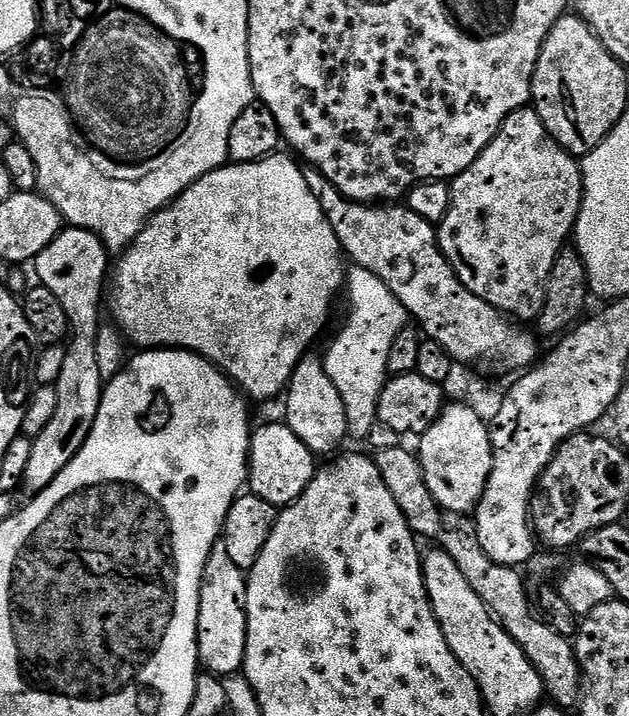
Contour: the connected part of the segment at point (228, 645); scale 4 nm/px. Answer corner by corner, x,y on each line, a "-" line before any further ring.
217,542
208,555
208,561
204,567
198,606
198,654
200,664
208,667
205,669
211,675
223,678
239,673
244,667
246,630
248,629
244,599
247,589
245,569
234,566
230,554
226,554
224,543

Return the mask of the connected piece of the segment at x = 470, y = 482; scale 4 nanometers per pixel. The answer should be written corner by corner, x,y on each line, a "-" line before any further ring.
448,402
438,419
419,437
420,470
437,508
461,514
471,513
475,509
492,469
492,443
488,429
486,421
471,409

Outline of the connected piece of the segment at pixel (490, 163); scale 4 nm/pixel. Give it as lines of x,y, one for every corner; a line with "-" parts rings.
525,106
519,108
505,118
504,125
496,132
496,137
486,146
486,150
482,150
482,154
478,154
475,162
461,176
457,176
451,181
450,206
438,225
440,253
448,259
454,274
460,279
462,286
466,286
466,290
470,290
470,294
482,298
482,302
494,306
499,312
504,313
505,316
515,318
517,321
535,321
539,317
544,305
544,287
548,281
548,271
556,255
560,253
561,248
565,247
566,241
573,235
576,216
579,214
581,196
583,194
580,166
581,161
577,157
573,156
571,152
567,152
553,136
549,136
542,118
538,118
535,107

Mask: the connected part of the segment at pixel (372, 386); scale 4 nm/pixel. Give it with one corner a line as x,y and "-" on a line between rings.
352,264
346,272
346,296
348,292
348,317
340,328
340,333
332,340
328,353
322,359
334,390
342,397
346,408
346,426
351,439
367,441
372,425
377,423
376,399
384,389
384,381
389,375
388,355
390,345
400,331
409,323
408,311
390,294
390,286
370,274
362,266

